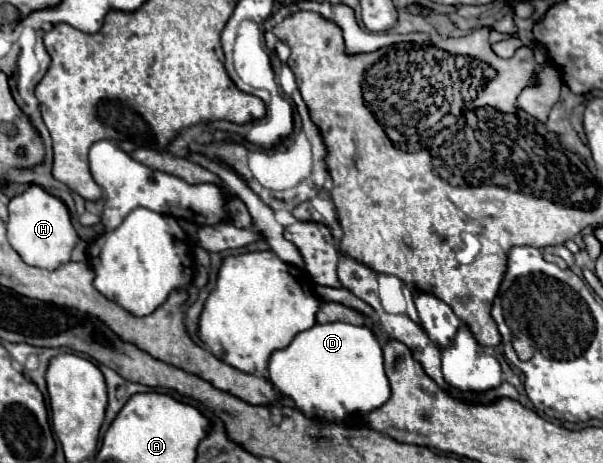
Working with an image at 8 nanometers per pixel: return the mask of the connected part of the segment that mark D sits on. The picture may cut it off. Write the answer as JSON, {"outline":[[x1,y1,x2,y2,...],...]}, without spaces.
{"outline":[[316,323,314,327,298,333,286,349,278,349,270,355,268,381,284,397,290,397,296,407,314,421,326,423,350,423,352,417,364,417,370,411,382,407,390,397,390,383,384,373,382,343,378,341,370,325,350,325,350,323]]}

